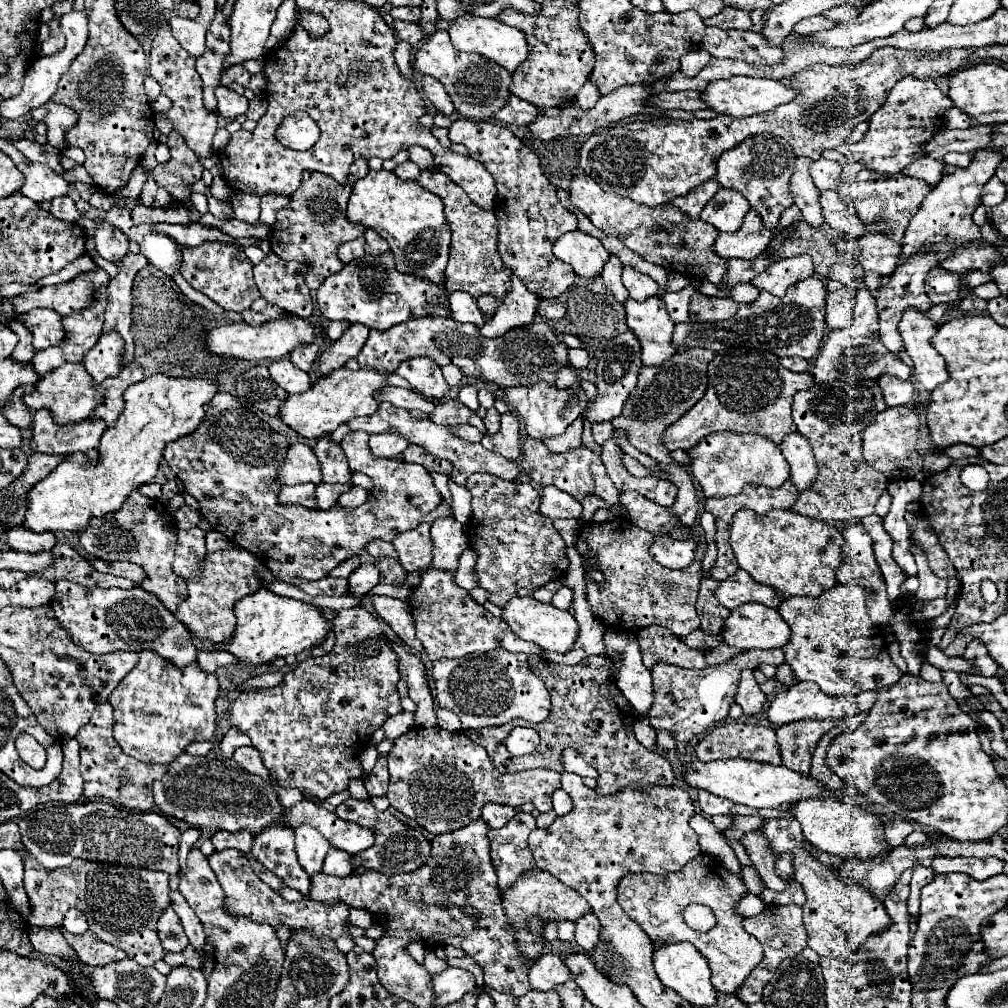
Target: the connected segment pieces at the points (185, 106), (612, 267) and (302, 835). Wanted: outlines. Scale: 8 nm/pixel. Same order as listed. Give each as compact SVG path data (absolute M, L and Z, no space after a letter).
M161 17L161 29L151 41L149 51L149 75L157 79L161 85L161 93L173 101L173 107L167 111L167 117L173 121L173 127L185 137L187 145L197 153L197 157L211 157L213 155L213 137L217 131L217 117L207 113L203 105L203 89L201 77L195 71L195 57L189 55L183 47L179 47L177 39L171 35L167 25L167 17Z
M611 255L603 267L603 273L601 273L605 289L615 297L615 301L625 301L629 297L623 281L621 281L621 271L623 271L623 265L621 265L619 257Z
M301 825L295 831L295 851L303 871L313 877L323 867L323 859L329 851L329 841L311 825Z

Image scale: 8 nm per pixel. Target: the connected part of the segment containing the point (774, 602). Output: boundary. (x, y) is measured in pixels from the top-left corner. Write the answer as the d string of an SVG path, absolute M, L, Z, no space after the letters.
M737 569L731 577L721 581L715 589L715 597L729 611L743 603L761 603L775 609L781 605L781 597L775 595L771 587L755 583L743 569Z

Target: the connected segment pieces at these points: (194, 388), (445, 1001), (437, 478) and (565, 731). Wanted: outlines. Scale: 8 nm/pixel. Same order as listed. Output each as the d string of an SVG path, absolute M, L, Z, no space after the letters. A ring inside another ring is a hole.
M153 375L125 389L125 407L115 426L103 433L98 449L99 459L93 467L83 453L61 461L57 469L29 491L29 509L25 527L31 531L85 531L93 517L115 513L133 489L151 483L157 475L161 453L169 441L189 435L205 417L203 405L217 393L205 375L189 379L171 379Z
M447 967L431 977L431 989L435 993L433 1007L449 1007L459 1001L469 989L475 987L475 979L469 971L459 967Z
M431 473L431 477L433 477L435 487L439 489L441 497L443 497L443 499L447 499L447 501L451 501L451 493L449 493L449 489L447 489L447 481L449 481L449 477L447 477L447 475L443 475L443 473Z
M591 655L583 663L573 667L555 665L541 657L529 657L529 667L537 677L543 679L547 691L551 693L551 713L547 721L539 725L529 725L521 719L515 719L503 727L467 731L469 739L481 745L489 753L499 773L517 773L537 767L561 773L561 753L563 749L571 747L599 771L595 791L601 795L613 795L625 787L647 791L649 785L659 785L659 787L673 785L675 773L671 763L665 757L651 753L641 743L637 743L633 735L633 717L637 717L637 713L631 707L631 703L625 699L625 695L617 689L615 679L611 675L613 665L605 655ZM515 727L533 727L539 733L541 743L531 755L515 757L507 751L505 739Z

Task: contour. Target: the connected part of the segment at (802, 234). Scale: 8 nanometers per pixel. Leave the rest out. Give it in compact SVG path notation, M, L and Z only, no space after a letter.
M805 219L797 221L797 225L789 225L787 231L777 231L773 235L773 241L769 243L767 253L771 259L781 257L795 257L795 255L809 255L813 259L815 271L821 277L829 277L829 269L833 263L843 263L845 257L841 257L833 245L833 237L845 237L843 233L837 233L837 229L829 227L827 223L821 225L821 229L809 225Z

